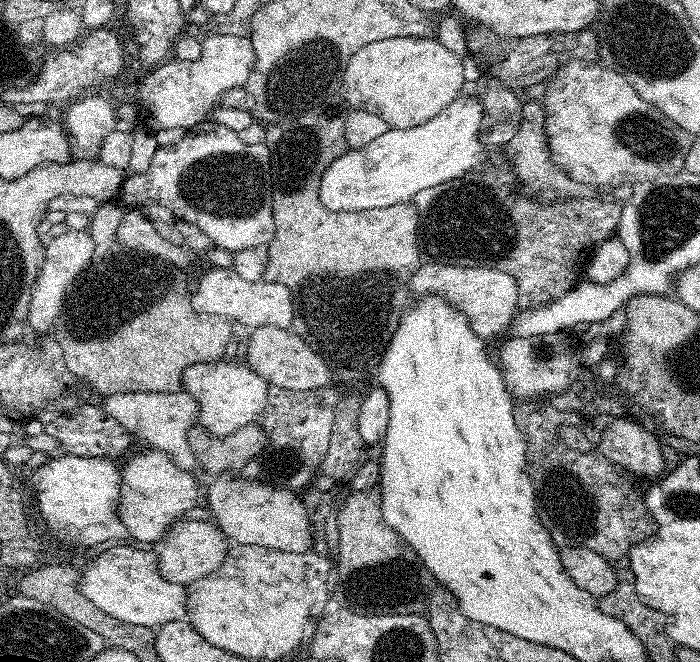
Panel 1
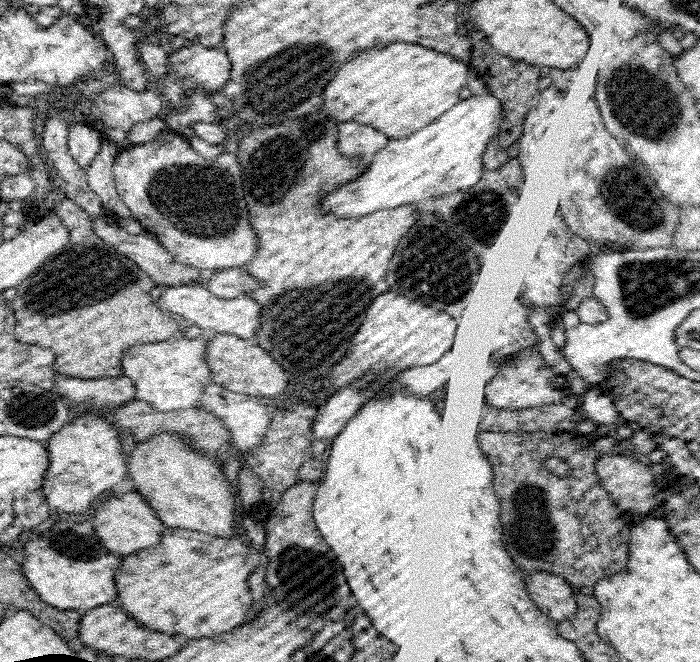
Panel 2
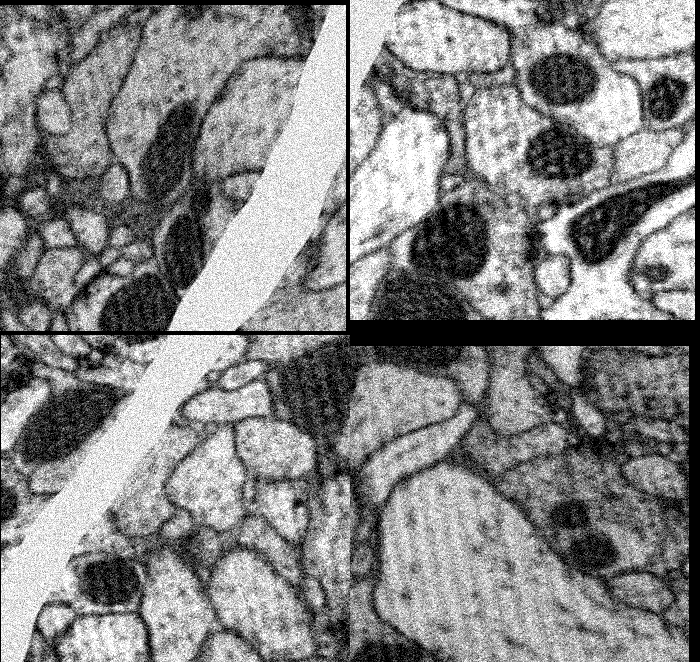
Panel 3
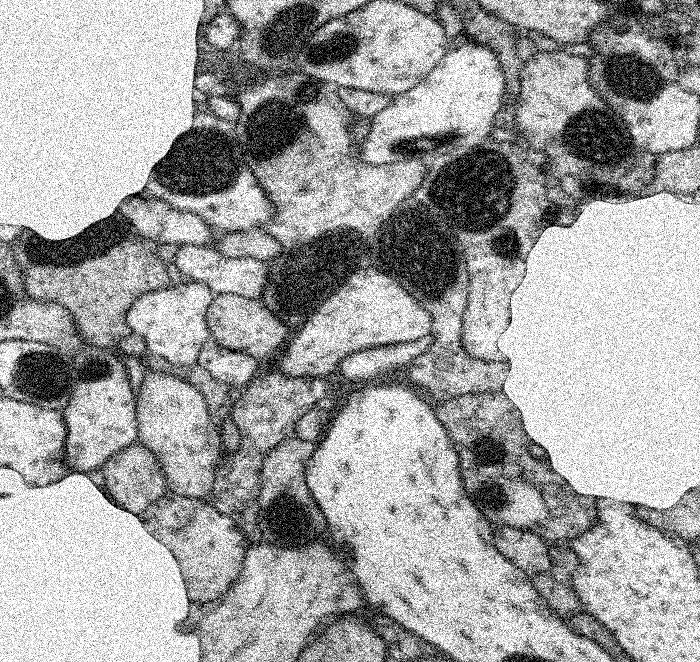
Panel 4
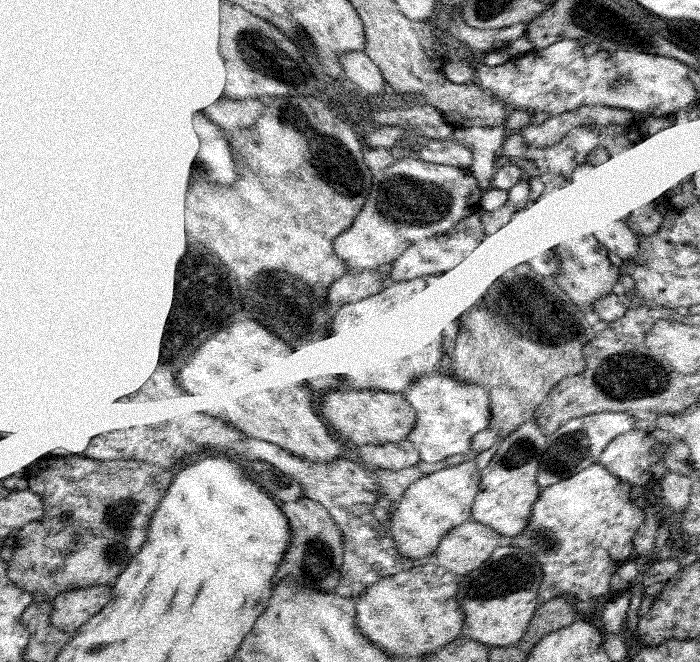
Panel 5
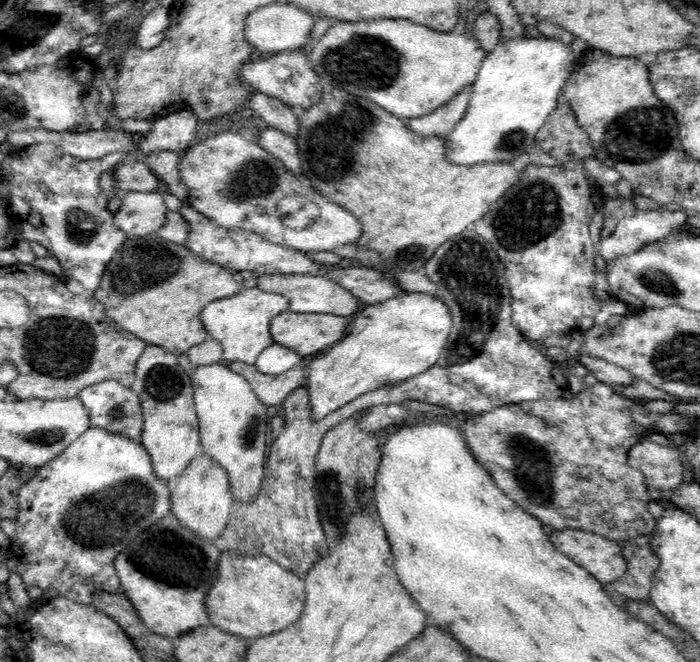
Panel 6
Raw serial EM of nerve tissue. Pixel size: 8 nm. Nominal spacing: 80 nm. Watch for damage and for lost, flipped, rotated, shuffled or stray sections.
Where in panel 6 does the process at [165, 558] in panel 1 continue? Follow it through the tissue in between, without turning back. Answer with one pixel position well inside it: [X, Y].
[204, 497]

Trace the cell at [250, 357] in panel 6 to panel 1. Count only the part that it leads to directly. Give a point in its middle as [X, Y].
[232, 396]

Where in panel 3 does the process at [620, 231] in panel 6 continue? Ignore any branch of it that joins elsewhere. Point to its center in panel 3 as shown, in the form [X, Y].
[553, 274]

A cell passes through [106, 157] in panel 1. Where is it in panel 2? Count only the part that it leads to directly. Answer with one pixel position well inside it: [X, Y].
[83, 140]

